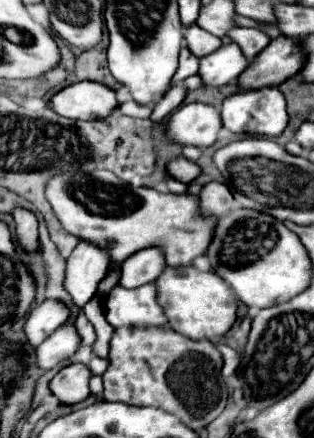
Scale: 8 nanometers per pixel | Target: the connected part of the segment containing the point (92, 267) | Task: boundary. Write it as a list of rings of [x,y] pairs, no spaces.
[[[80,242],[66,262],[64,290],[70,294],[74,306],[82,308],[94,294],[100,280],[106,276],[106,252],[90,242]]]

